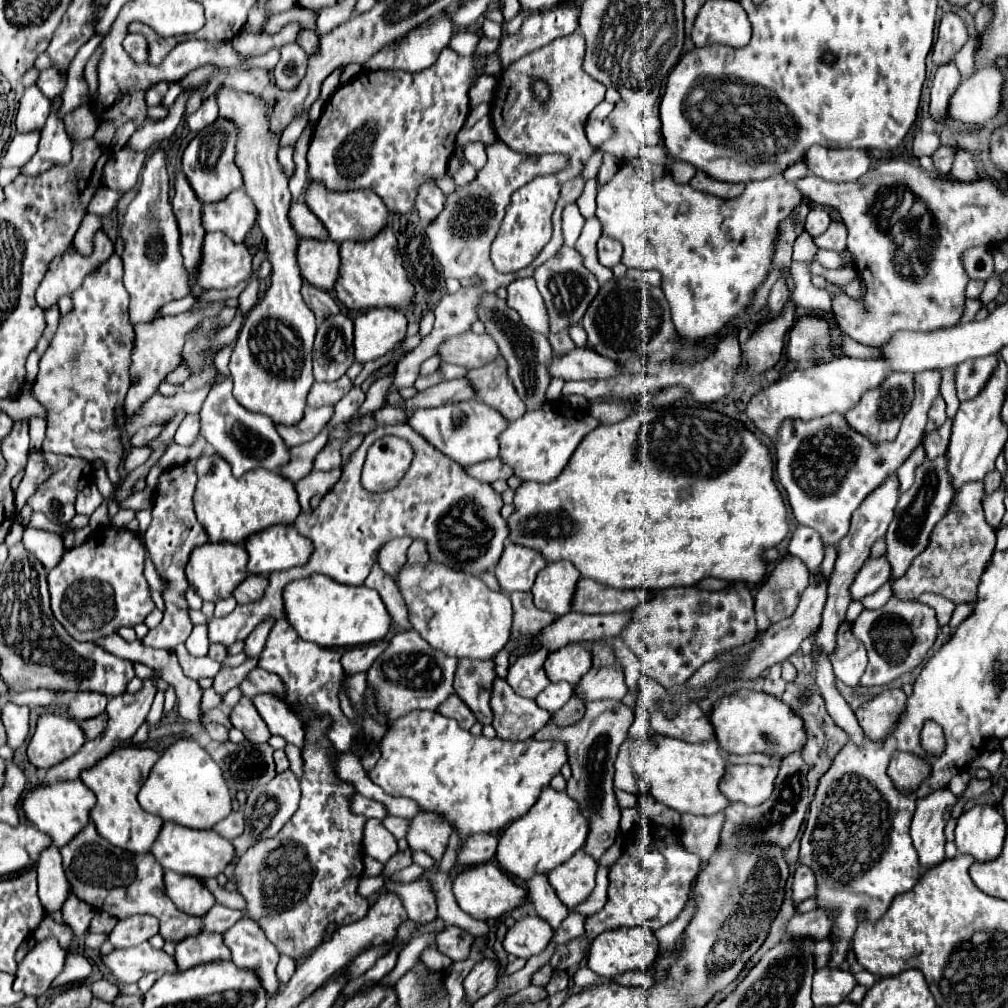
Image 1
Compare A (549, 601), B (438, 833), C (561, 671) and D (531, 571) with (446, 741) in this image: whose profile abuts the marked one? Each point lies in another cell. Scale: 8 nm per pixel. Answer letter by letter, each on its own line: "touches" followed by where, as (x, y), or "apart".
A: apart
B: touches (442, 817)
C: apart
D: apart

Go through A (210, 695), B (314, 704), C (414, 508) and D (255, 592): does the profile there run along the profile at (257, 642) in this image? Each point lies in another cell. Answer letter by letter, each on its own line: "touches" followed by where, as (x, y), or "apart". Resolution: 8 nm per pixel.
A: apart
B: touches (266, 637)
C: touches (260, 623)
D: apart

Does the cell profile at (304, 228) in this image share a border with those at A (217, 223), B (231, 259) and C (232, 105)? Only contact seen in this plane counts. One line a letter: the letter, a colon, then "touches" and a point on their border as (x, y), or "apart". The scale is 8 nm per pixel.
A: apart
B: apart
C: touches (291, 223)

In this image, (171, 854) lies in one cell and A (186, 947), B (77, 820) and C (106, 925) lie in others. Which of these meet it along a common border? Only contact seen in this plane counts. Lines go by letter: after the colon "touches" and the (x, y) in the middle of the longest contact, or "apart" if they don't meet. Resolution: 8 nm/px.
A: apart
B: apart
C: apart

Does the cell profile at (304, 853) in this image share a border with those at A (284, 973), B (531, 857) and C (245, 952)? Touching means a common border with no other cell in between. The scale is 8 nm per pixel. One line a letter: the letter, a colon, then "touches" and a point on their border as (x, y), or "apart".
A: touches (290, 957)
B: apart
C: touches (264, 934)

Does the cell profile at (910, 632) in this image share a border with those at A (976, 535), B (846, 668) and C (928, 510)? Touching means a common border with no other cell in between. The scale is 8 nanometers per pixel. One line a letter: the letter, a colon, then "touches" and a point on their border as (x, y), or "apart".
A: touches (904, 599)
B: touches (865, 650)
C: touches (881, 605)

